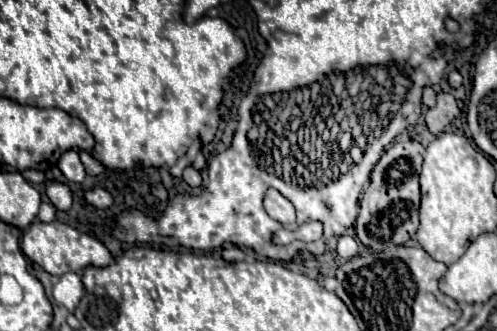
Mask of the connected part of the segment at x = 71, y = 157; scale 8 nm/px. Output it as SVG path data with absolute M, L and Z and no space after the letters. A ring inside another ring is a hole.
M74 149L62 153L62 157L58 161L58 167L60 167L60 171L62 171L62 175L68 183L82 183L84 177L86 177L84 165L78 157L78 151L74 151Z

